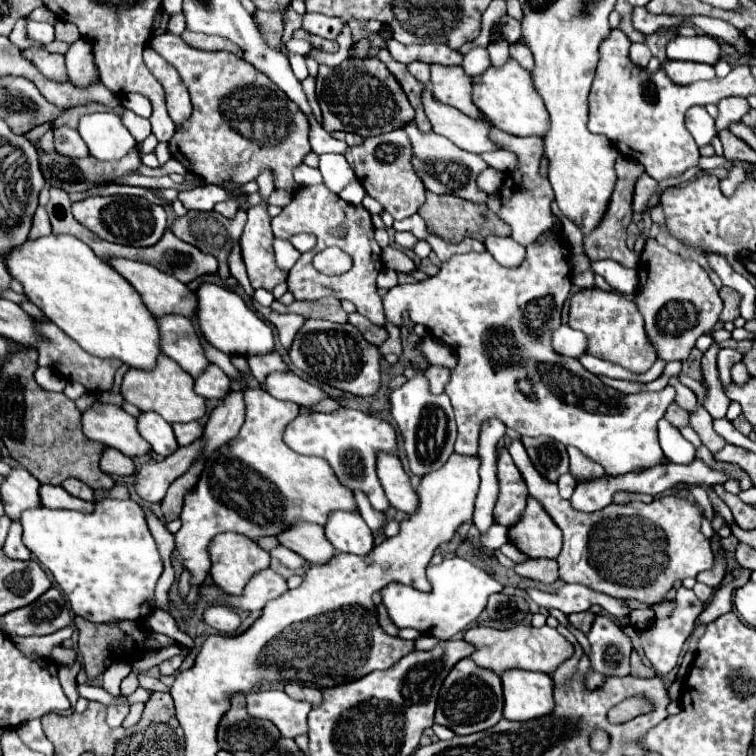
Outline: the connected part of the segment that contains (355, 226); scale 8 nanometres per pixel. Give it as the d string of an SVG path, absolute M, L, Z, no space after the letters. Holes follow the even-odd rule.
M324 185L304 187L300 191L300 195L296 195L292 199L292 203L286 205L282 209L282 213L272 219L272 231L274 231L275 237L284 240L289 240L300 233L312 233L318 239L316 247L312 251L304 253L288 273L286 283L288 283L288 289L292 291L294 299L298 299L298 301L316 301L322 297L348 299L356 305L358 313L362 313L376 325L384 325L386 317L382 311L382 297L378 295L378 287L376 287L376 277L380 273L382 263L378 259L374 243L370 241L370 235L374 235L374 225L370 221L370 213L362 205L346 203L338 195L330 193ZM336 231L344 231L344 235L336 235ZM326 247L340 247L342 251L346 251L354 261L352 269L340 277L320 275L312 267L312 257Z

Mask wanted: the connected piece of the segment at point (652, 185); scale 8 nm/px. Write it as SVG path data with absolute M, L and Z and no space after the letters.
M642 175L638 179L636 189L634 189L634 211L636 213L646 211L646 205L650 201L650 197L656 193L656 187L658 187L658 181L654 181L650 175Z

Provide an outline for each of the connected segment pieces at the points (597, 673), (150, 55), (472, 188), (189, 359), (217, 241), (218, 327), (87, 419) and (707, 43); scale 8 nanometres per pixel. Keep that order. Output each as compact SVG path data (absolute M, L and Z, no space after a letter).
M598 615L590 633L588 641L592 647L590 661L594 673L586 677L586 685L596 689L602 685L604 677L608 675L628 675L630 673L630 651L632 639L626 635L624 627L614 623L608 615Z
M146 47L144 61L146 61L146 67L150 69L150 73L160 81L160 85L166 91L166 107L168 107L170 119L176 125L184 123L192 113L192 103L190 103L188 91L178 75L178 71L174 71L174 67L170 63L166 63L158 53L154 53L152 47Z
M414 123L406 125L404 131L408 133L408 137L412 141L412 147L414 147L412 165L414 165L416 173L420 175L420 179L424 181L428 191L440 193L440 195L450 193L450 195L456 195L456 197L462 197L462 199L468 199L468 201L474 201L474 203L486 203L488 201L488 195L484 191L478 191L478 185L476 185L478 175L488 167L488 163L482 157L458 149L446 137L440 137L440 135L434 135L434 133L422 135L416 129Z
M166 315L158 319L158 327L162 353L174 359L186 373L198 377L210 365L200 337L188 317Z
M188 211L184 217L174 219L174 223L170 225L170 231L178 239L198 247L202 253L214 255L218 259L218 275L220 275L222 281L226 281L230 277L228 255L230 255L232 247L238 243L240 235L242 235L242 229L244 229L244 223L246 223L246 211L238 211L234 219L228 219L228 217L224 217L216 211Z
M202 283L198 289L198 323L200 329L210 345L214 345L218 351L226 355L266 355L274 351L274 333L270 325L266 325L248 305L242 301L240 295L214 285L214 283Z
M96 403L92 409L82 413L82 429L88 439L114 447L130 459L148 455L152 451L152 447L146 445L138 433L136 417L128 415L116 405Z
M710 35L674 37L666 47L666 55L672 61L696 61L714 67L722 57L722 47Z

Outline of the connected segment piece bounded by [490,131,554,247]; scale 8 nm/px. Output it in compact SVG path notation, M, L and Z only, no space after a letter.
M490 133L490 137L508 151L514 151L520 159L520 167L514 169L512 173L508 173L502 189L500 189L500 197L502 197L502 211L500 217L512 227L512 239L516 239L516 243L520 245L530 245L536 241L536 237L540 233L544 233L548 227L552 227L552 199L554 199L554 191L548 183L546 177L538 175L538 165L540 165L540 157L542 157L542 139L540 137L516 137L510 133Z

